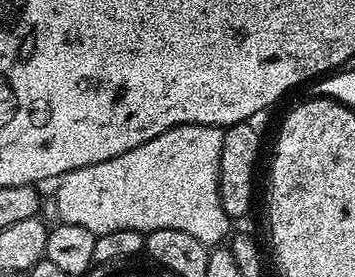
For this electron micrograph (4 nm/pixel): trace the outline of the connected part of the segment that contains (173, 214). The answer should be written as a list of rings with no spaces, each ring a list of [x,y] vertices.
[[[190,122],[169,128],[153,140],[145,140],[145,144],[113,156],[113,160],[71,170],[56,185],[58,221],[89,228],[97,236],[122,230],[177,228],[177,232],[197,236],[209,248],[218,247],[222,243],[219,241],[232,233],[233,226],[225,208],[221,208],[219,195],[222,143],[220,127]]]

